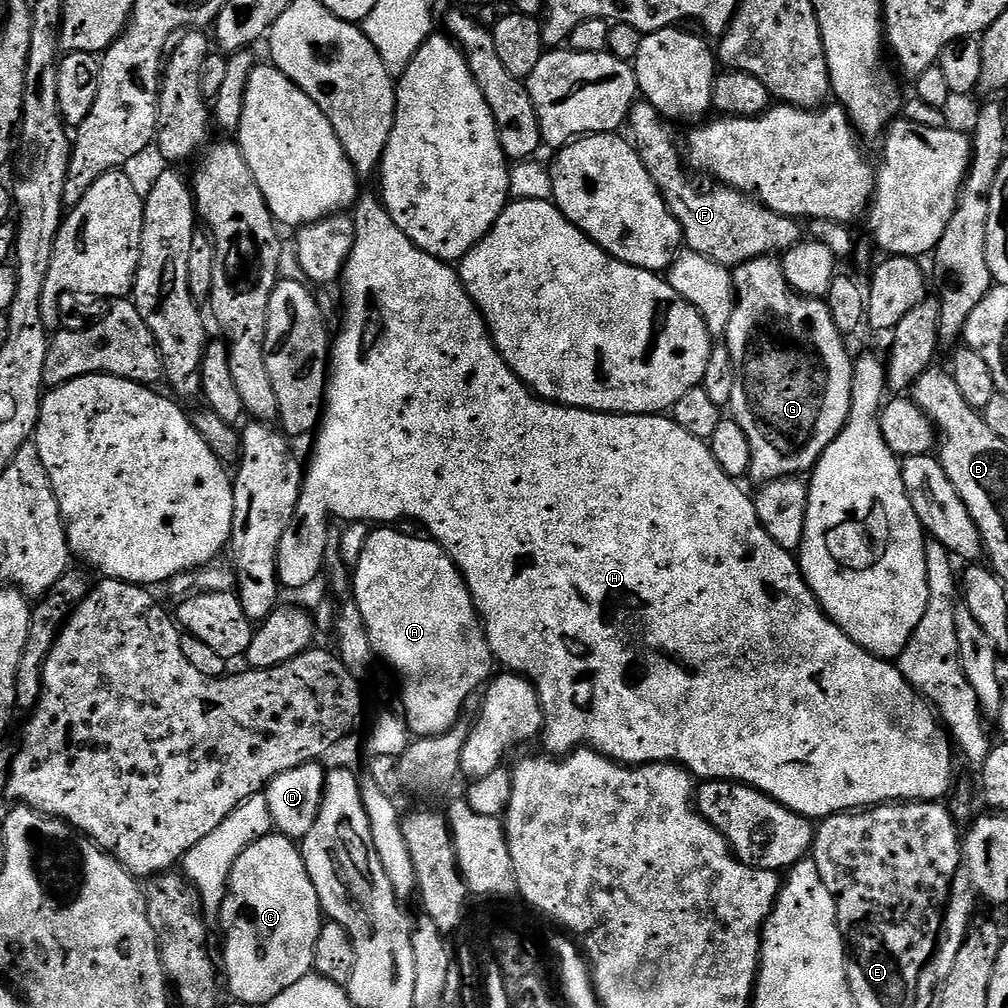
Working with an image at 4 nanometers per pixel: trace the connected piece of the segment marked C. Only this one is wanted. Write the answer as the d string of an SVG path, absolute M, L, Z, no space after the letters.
M279 834L263 836L244 851L238 862L234 862L218 923L224 931L222 976L228 979L228 988L234 999L244 1004L267 1006L282 994L282 990L290 990L294 982L313 971L314 946L320 937L322 909L318 890L314 890L314 882L310 882L304 865L303 851L293 837Z

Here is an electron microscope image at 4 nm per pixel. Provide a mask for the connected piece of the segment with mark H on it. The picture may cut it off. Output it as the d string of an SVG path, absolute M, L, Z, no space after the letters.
M361 195L354 205L354 212L356 215L356 241L354 242L354 250L344 267L342 277L342 285L344 284L344 325L340 328L340 337L337 340L335 337L330 348L330 367L326 373L324 411L318 425L318 431L314 436L316 445L312 448L312 461L307 461L306 471L303 473L300 501L297 503L289 526L282 534L280 550L277 552L277 578L285 589L286 587L304 588L316 575L321 575L327 528L333 518L340 522L363 521L369 526L392 526L397 523L395 520L417 520L428 531L425 533L444 549L444 553L452 559L461 574L464 575L466 586L476 604L476 611L480 613L480 622L484 626L484 633L493 657L499 663L501 660L507 671L520 673L535 686L536 692L540 696L540 705L544 711L542 741L544 740L543 751L547 755L553 758L563 758L568 753L576 751L577 748L587 746L604 756L609 756L611 760L618 761L619 764L629 766L678 764L681 768L688 769L693 777L699 778L701 781L734 780L737 784L749 784L750 787L757 788L759 792L764 792L770 798L774 798L782 806L794 810L800 816L809 818L834 816L837 812L863 810L878 804L893 802L911 802L913 800L940 802L949 795L950 789L953 787L952 752L954 756L954 744L932 705L913 688L910 682L904 680L904 676L895 663L882 660L879 656L871 656L865 648L855 644L825 614L820 603L816 601L816 595L808 588L804 576L800 573L797 557L793 553L782 550L782 546L778 546L778 542L774 542L774 538L770 538L770 534L766 534L766 530L758 522L755 499L751 495L747 496L736 485L739 483L733 477L727 476L722 470L722 466L718 466L718 462L714 462L712 449L705 441L686 434L686 430L682 430L682 426L678 426L675 420L664 414L622 416L611 412L588 412L584 408L568 408L565 404L541 400L532 389L527 388L519 380L514 374L514 370L510 370L510 366L502 358L502 354L496 348L496 343L492 340L492 335L488 332L488 323L484 321L484 315L477 310L476 304L460 281L459 271L451 263L434 258L423 252L418 246L414 246L414 242L410 242L410 238L406 238L406 234L402 234L402 230L398 230L398 226L392 221L387 210L384 209L379 195Z

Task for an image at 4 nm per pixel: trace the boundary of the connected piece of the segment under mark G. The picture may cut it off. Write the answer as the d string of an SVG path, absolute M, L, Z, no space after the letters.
M759 256L756 260L751 260L745 264L739 264L732 272L732 282L734 285L734 303L730 314L730 326L726 333L726 343L730 350L730 358L734 358L734 394L730 405L730 416L742 426L742 431L746 433L747 440L750 441L750 470L748 476L757 480L757 485L763 486L775 480L786 480L789 478L800 478L811 473L820 460L820 455L838 438L838 434L848 423L850 406L852 405L852 366L854 363L853 353L848 353L848 348L844 345L846 336L840 332L835 325L831 311L823 299L815 296L800 296L786 282L786 274L782 270L780 260L770 256Z

